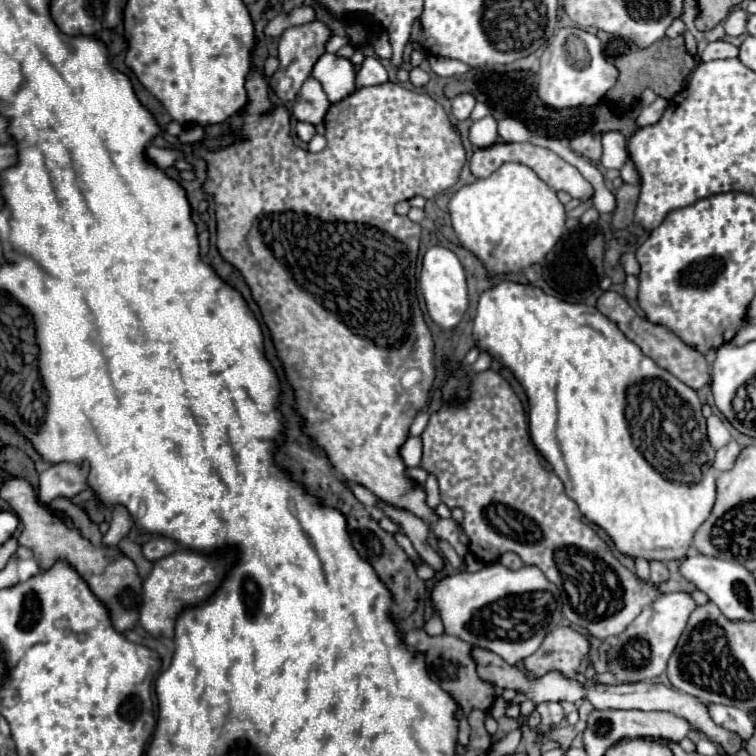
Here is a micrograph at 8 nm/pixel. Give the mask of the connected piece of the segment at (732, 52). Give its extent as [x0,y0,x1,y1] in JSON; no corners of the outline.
[701,41,739,61]

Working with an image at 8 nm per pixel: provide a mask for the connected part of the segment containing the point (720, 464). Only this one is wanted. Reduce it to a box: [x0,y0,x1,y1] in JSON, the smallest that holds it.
[713,441,741,471]

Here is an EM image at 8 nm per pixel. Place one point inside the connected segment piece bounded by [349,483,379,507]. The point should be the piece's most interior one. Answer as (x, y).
(365, 495)

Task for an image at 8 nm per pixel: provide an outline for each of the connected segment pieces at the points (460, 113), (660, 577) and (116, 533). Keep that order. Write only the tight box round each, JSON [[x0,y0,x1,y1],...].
[[451,93,475,121],[649,561,669,583],[103,505,133,547]]

